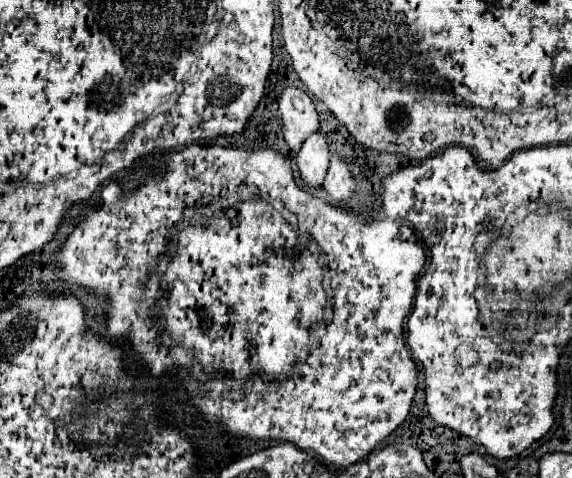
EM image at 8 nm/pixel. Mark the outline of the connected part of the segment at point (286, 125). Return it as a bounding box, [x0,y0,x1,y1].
[279,87,319,157]

